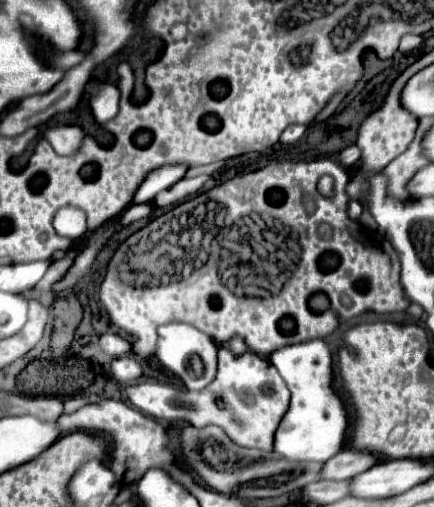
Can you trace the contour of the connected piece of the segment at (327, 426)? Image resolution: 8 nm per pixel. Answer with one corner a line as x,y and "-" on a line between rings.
317,338
297,346
285,346
285,350
275,350
269,358
291,390
291,406
275,434
275,452
295,462
327,462
333,454
339,454
347,446
349,430
349,414
345,404
331,388
333,358
329,346

